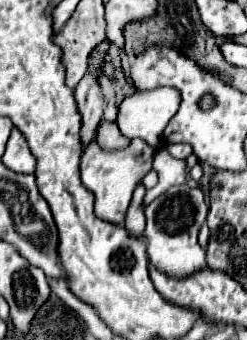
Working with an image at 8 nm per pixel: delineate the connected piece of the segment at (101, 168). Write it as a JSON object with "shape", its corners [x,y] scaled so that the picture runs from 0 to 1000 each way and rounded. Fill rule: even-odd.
{"shape":[[[563,406],[530,418],[522,435],[506,441],[466,441],[466,447],[425,447],[393,429],[393,418],[368,418],[328,459],[328,535],[352,559],[377,565],[385,576],[385,635],[449,653],[449,659],[498,659],[514,612],[530,600],[538,559],[555,535],[611,500],[619,482],[619,435],[603,435],[587,418]]]}

